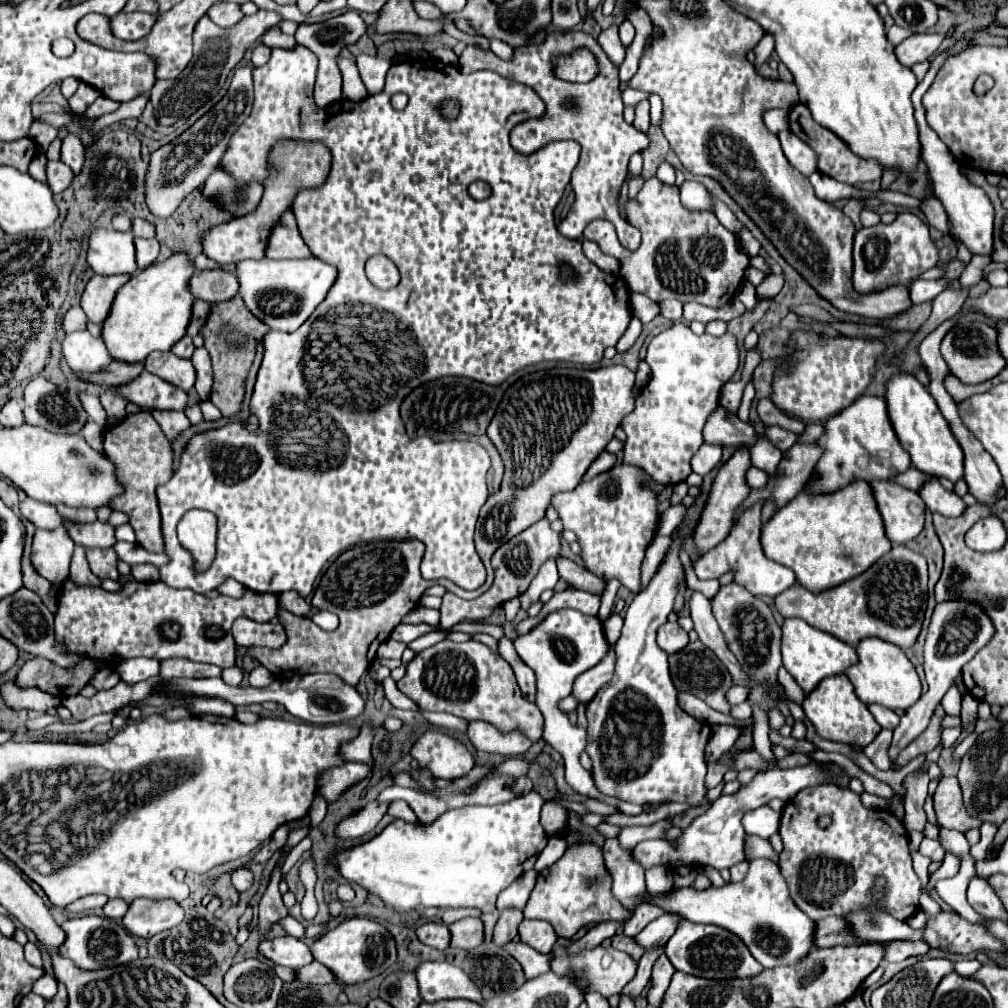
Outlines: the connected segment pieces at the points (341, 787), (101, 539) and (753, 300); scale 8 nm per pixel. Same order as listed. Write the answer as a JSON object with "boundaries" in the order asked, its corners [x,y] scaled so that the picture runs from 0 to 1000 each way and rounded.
{"boundaries":[[[[344,757],[342,761],[326,763],[316,773],[316,787],[324,795],[324,799],[332,797],[344,783],[360,775],[368,767],[366,759],[362,757]]],[[[63,515],[63,523],[66,525],[68,533],[82,543],[112,543],[114,541],[114,531],[112,523],[106,519],[100,519],[98,515],[92,519],[72,519],[68,515]]],[[[739,279],[739,281],[735,283],[735,287],[733,287],[733,291],[731,291],[731,297],[739,301],[741,309],[745,309],[745,307],[753,301],[753,295],[751,295],[751,291],[749,291],[749,285],[747,285],[743,279]]]]}

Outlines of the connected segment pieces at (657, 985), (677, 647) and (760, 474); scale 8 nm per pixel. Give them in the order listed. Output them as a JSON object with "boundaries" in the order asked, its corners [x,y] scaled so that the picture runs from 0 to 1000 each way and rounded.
{"boundaries":[[[[656,947],[652,949],[650,957],[648,957],[648,967],[646,967],[646,981],[644,981],[644,995],[650,997],[650,999],[656,999],[656,993],[658,993],[658,987],[666,975],[666,969],[670,965],[670,959],[666,959],[666,953]]],[[[658,618],[652,626],[652,640],[660,646],[660,648],[672,648],[676,646],[680,640],[684,638],[682,628],[672,620],[672,618]]],[[[745,463],[745,465],[741,467],[741,479],[743,479],[745,483],[749,483],[749,485],[759,485],[761,477],[763,477],[763,471],[761,471],[759,467],[755,467],[755,465],[751,465],[751,463]]]]}

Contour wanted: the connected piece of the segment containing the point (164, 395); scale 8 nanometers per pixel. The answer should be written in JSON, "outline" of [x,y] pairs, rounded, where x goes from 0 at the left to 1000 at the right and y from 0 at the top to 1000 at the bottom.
{"outline":[[[142,368],[126,384],[118,384],[118,392],[124,392],[130,400],[150,406],[174,406],[182,408],[186,404],[186,390],[174,386],[170,380]]]}

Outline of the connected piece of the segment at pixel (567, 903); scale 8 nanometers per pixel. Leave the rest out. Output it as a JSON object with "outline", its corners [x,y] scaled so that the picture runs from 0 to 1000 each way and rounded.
{"outline":[[[584,836],[576,840],[564,840],[553,856],[535,866],[533,878],[523,894],[519,908],[523,912],[545,914],[551,926],[559,932],[566,932],[580,918],[590,918],[602,912],[618,912],[620,916],[626,910],[606,888],[606,870],[600,862],[596,842]]]}

